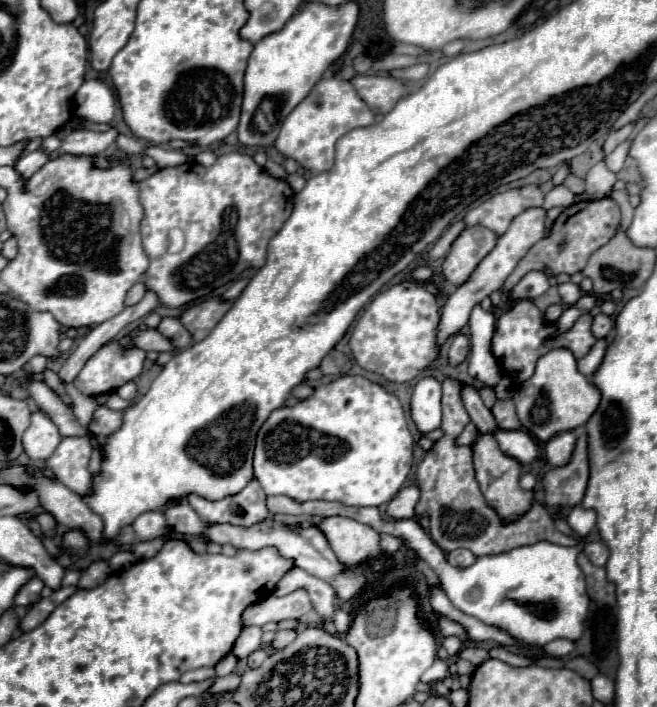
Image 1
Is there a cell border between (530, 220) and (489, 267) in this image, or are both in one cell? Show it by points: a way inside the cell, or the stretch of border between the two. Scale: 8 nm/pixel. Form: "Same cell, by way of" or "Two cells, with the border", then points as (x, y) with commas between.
Same cell, by way of (502, 249)

